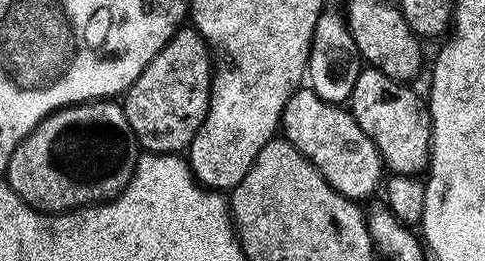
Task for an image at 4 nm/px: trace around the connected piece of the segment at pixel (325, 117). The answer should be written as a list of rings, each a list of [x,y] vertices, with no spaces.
[[[298,89],[283,109],[279,131],[340,195],[362,201],[382,186],[383,164],[377,146],[344,106],[323,101],[314,91]]]

